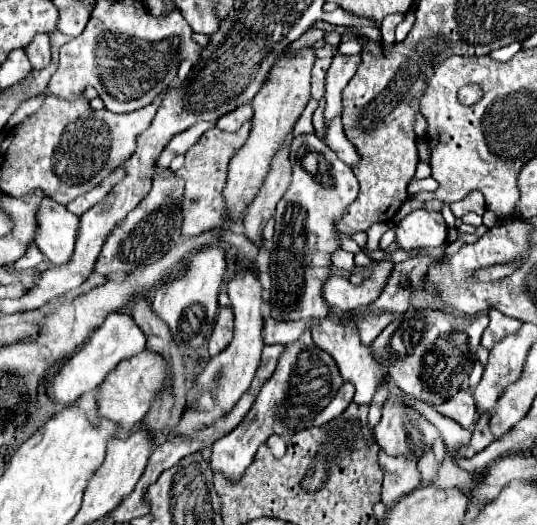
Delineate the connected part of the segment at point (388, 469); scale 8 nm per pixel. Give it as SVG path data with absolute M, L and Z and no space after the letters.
M379 451L379 463L385 471L383 481L383 499L381 503L391 509L401 497L415 491L421 483L417 463L403 457L389 457L385 451Z

